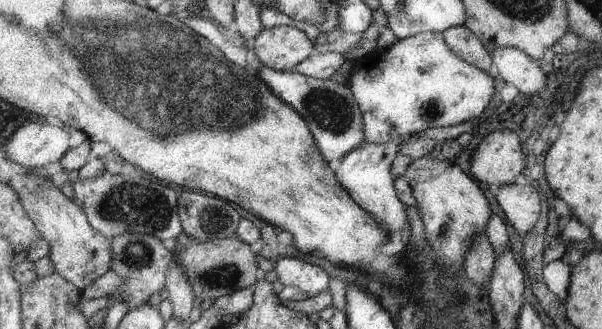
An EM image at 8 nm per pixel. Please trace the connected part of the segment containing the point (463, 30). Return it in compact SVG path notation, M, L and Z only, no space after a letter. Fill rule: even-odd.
M466 26L452 27L442 32L449 47L465 61L487 71L493 56L485 44Z

